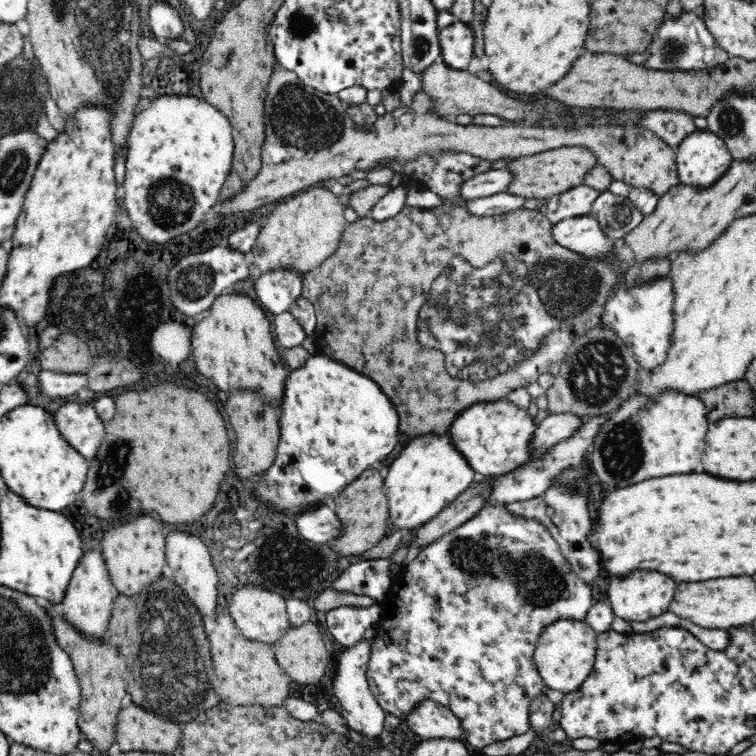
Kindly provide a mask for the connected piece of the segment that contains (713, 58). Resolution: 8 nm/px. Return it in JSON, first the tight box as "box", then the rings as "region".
{"box":[641,9,732,72],"region":[[[682,9],[676,17],[664,17],[643,53],[646,54],[646,58],[641,67],[658,72],[701,72],[716,68],[732,57],[718,45],[714,35],[708,31],[703,17],[690,9]]]}

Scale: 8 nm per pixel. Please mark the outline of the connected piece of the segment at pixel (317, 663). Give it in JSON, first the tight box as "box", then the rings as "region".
{"box":[271,620,330,684],"region":[[[313,620],[291,626],[271,647],[280,668],[292,681],[312,684],[324,676],[330,656]]]}

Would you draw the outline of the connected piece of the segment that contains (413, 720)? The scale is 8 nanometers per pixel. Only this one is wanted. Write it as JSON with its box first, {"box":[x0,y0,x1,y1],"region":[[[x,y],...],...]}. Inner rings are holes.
{"box":[405,699,464,739],"region":[[[430,699],[416,703],[405,716],[408,728],[421,738],[464,739],[460,721],[442,704]]]}

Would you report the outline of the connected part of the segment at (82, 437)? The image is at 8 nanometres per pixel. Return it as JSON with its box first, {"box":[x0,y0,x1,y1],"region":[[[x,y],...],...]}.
{"box":[53,402,106,458],"region":[[[90,402],[63,403],[53,417],[62,436],[84,458],[94,458],[105,435],[106,423]]]}

